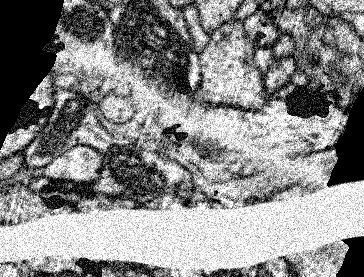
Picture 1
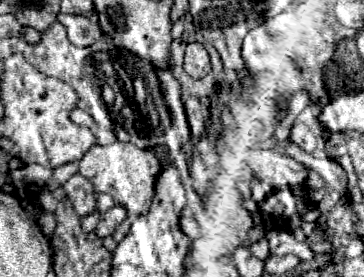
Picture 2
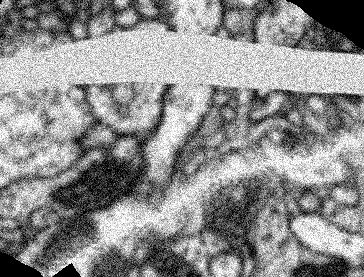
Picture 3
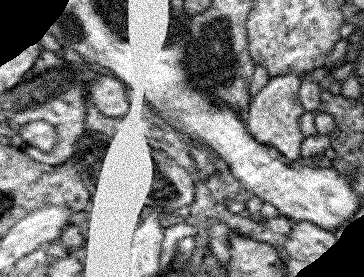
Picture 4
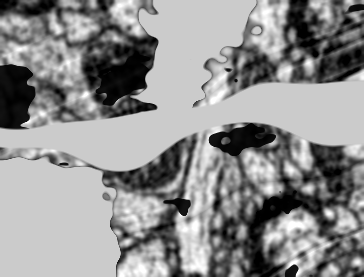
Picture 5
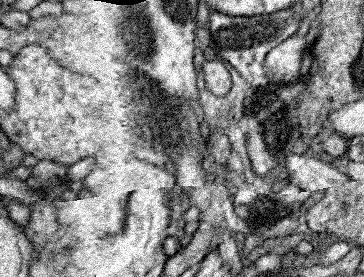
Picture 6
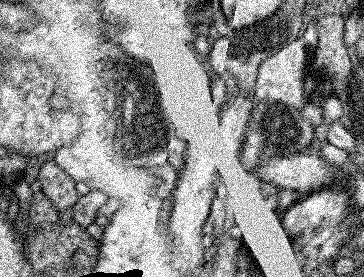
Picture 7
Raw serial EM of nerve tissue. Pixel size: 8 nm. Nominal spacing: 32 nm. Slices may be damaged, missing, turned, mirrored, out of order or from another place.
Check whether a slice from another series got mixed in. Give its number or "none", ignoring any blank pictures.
none

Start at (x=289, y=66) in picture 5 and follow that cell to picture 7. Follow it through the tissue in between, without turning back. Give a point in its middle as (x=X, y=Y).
(x=312, y=113)

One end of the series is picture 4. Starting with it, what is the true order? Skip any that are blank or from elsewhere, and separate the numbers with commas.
4, 3, 6, 1, 2, 7, 5

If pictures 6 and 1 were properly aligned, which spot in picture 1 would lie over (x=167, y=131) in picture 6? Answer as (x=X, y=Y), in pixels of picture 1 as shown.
(x=163, y=75)

